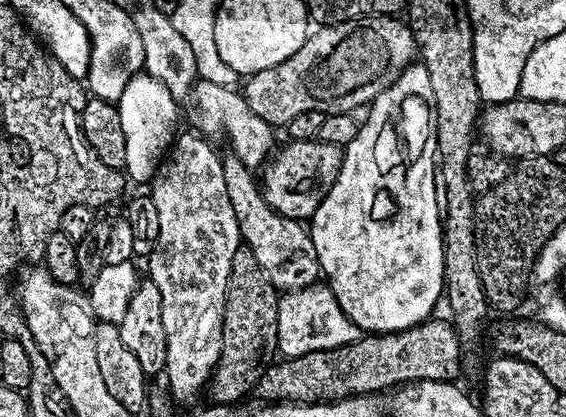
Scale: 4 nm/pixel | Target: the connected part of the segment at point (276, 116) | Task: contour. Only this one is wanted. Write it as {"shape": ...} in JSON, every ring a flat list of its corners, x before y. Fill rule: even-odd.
{"shape":[[363,16,357,20,347,20,337,24,317,27,286,62,270,66,270,70,258,70,243,81,242,93,250,109,273,126,286,126,298,114,306,110,322,113,353,112,355,108,371,105,384,88,390,87,418,56,416,39,412,29,403,19,392,16]]}

